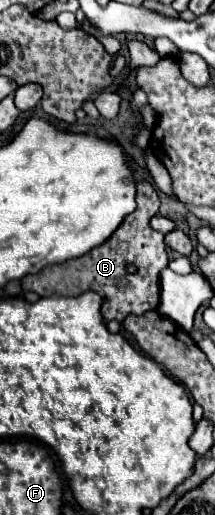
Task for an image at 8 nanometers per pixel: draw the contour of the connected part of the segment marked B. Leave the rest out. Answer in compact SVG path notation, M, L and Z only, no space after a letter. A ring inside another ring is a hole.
M150 181L138 183L136 193L136 211L130 213L122 225L114 231L114 235L94 247L90 253L78 259L70 259L58 265L48 265L36 275L28 275L22 279L24 291L34 291L40 297L50 295L82 295L86 291L96 291L102 299L102 315L104 321L124 321L128 315L144 315L146 311L158 307L160 301L160 271L168 267L168 253L164 245L164 235L150 227L150 219L158 213L160 199ZM134 263L138 273L128 275L126 265Z

